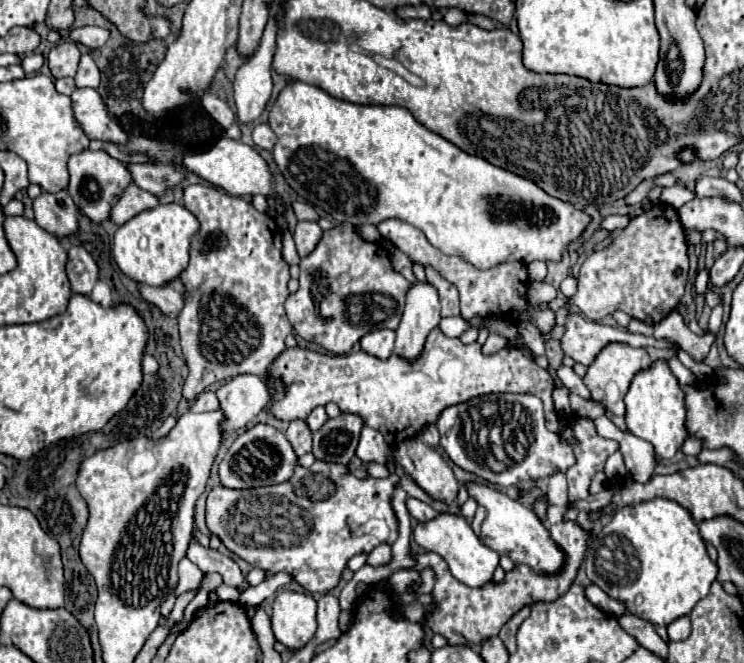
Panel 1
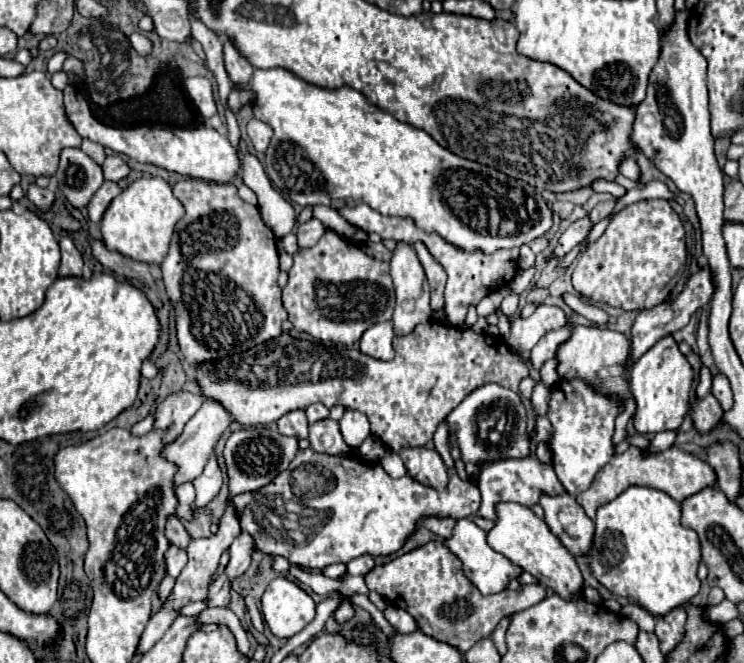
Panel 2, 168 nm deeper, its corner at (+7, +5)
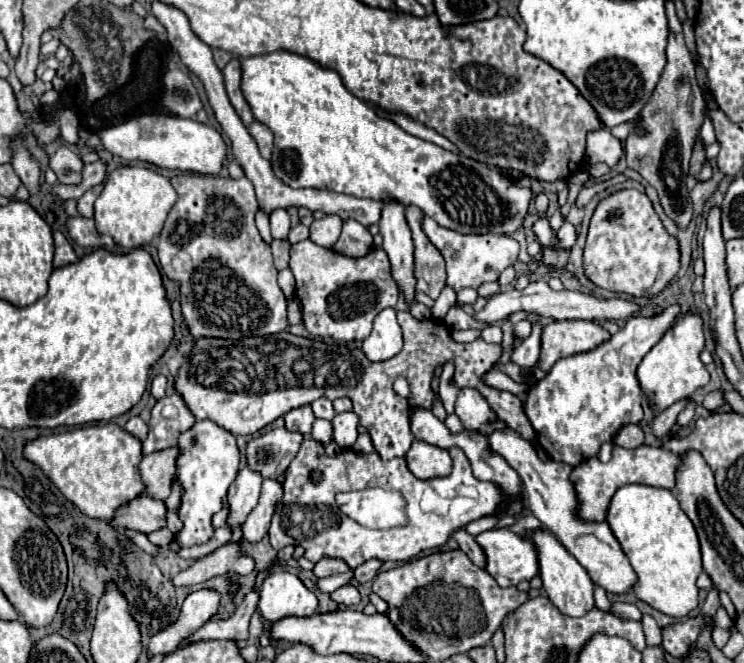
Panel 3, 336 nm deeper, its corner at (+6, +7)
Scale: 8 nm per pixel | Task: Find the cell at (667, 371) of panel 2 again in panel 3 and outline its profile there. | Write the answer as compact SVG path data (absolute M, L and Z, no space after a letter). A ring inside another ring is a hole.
M687 314L679 316L677 324L669 328L663 334L663 338L647 352L647 356L637 368L637 378L653 414L661 414L681 398L691 398L697 388L709 382L709 372L705 364L699 360L703 348L705 348L703 320L699 314Z

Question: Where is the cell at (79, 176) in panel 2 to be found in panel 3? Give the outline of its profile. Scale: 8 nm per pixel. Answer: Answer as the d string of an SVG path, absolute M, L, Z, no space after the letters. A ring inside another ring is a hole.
M61 146L51 158L49 158L49 168L57 174L57 182L59 184L79 184L81 180L81 174L83 174L83 160L81 156L67 148L67 146Z

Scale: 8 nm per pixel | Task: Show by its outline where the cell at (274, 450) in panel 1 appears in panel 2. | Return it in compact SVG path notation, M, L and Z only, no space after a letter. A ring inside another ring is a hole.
M252 426L234 432L224 448L224 462L230 476L230 496L238 496L244 492L256 492L270 484L280 472L288 468L298 452L298 438L282 436L276 430L266 426Z

